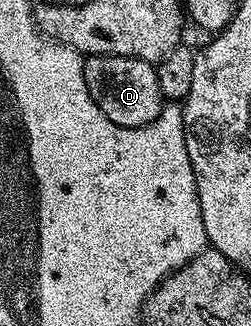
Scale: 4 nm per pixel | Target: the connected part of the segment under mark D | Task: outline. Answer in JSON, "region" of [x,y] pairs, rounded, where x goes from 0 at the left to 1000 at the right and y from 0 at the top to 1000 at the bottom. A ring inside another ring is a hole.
{"region":[[[363,166],[335,181],[339,255],[371,310],[470,387],[546,396],[629,359],[653,301],[629,255],[625,209],[594,187],[510,172]]]}

